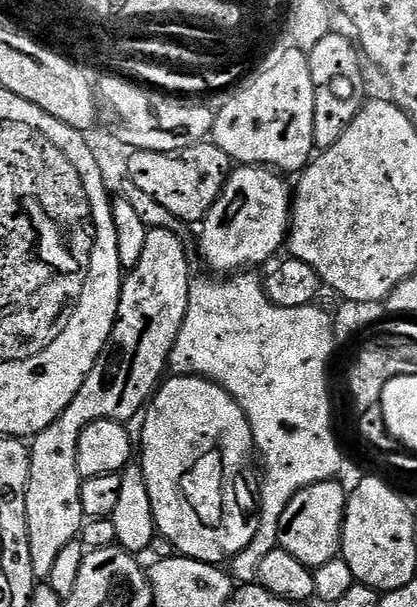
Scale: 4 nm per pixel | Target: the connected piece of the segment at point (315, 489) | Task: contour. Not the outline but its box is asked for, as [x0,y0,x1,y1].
[278,481,348,568]

